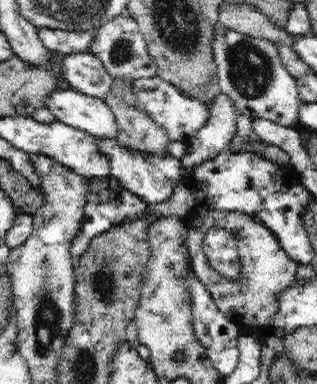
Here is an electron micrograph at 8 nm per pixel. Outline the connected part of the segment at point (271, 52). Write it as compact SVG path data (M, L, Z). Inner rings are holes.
M215 25L213 60L218 74L221 93L227 95L244 115L260 117L294 127L299 122L297 79L284 67L277 47L263 38L250 38L226 26Z

